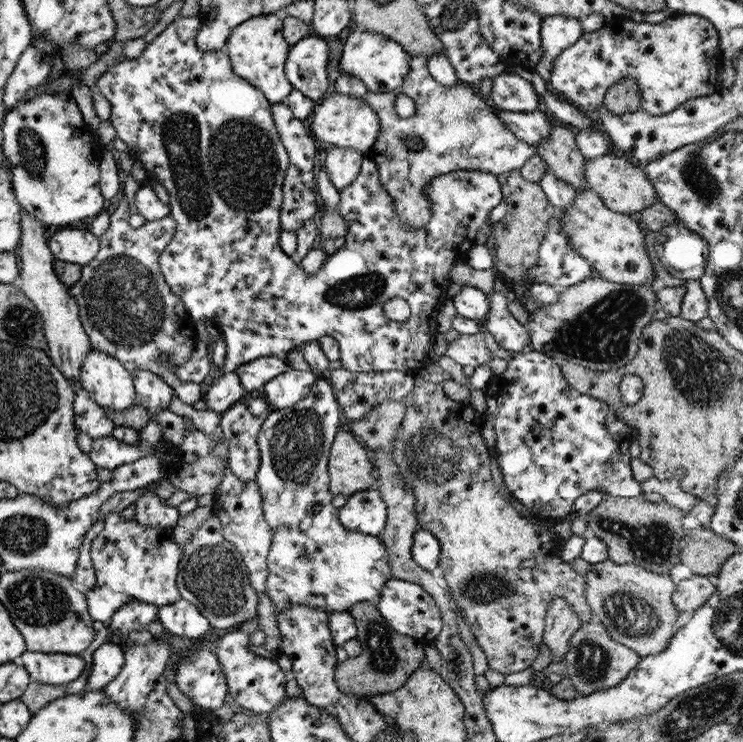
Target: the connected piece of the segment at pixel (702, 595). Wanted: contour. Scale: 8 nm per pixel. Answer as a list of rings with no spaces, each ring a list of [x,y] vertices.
[[[694,574],[688,580],[682,580],[678,590],[672,594],[673,604],[679,609],[678,614],[694,613],[714,593],[714,589],[707,575]]]

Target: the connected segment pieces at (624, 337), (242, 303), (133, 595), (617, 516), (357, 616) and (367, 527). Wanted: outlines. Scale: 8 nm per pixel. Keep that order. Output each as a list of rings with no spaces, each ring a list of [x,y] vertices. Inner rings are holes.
[[[602,276],[569,286],[558,301],[530,309],[526,328],[531,346],[559,363],[565,361],[597,372],[617,370],[638,353],[644,328],[655,318],[657,288],[652,284],[613,283]]]
[[[179,14],[165,30],[163,30],[152,42],[146,45],[140,56],[134,59],[128,59],[126,55],[118,56],[118,61],[114,65],[107,67],[106,71],[98,78],[96,86],[100,94],[108,99],[111,106],[109,120],[116,131],[120,140],[123,140],[129,149],[134,152],[133,156],[138,158],[138,173],[151,177],[153,181],[159,181],[168,191],[170,197],[170,216],[176,221],[176,232],[172,241],[160,253],[158,264],[165,278],[166,284],[170,290],[184,302],[190,318],[197,322],[202,317],[210,319],[219,327],[219,331],[224,336],[226,342],[226,360],[222,366],[220,376],[236,371],[240,365],[257,360],[258,358],[274,356],[284,359],[287,353],[292,349],[302,347],[308,341],[319,340],[322,336],[332,336],[340,348],[340,364],[343,370],[356,373],[380,373],[390,370],[400,370],[406,374],[417,374],[420,370],[431,364],[431,356],[427,349],[433,349],[435,335],[438,333],[435,323],[435,317],[440,310],[440,306],[446,302],[447,290],[452,283],[450,278],[450,269],[456,261],[466,262],[468,251],[476,245],[476,234],[483,226],[491,220],[490,212],[494,208],[502,208],[504,196],[501,192],[500,182],[494,174],[488,172],[474,171],[454,171],[445,175],[434,177],[430,184],[425,185],[424,193],[426,194],[432,216],[428,224],[420,230],[412,230],[404,226],[394,208],[394,198],[382,188],[380,174],[377,164],[364,155],[360,173],[350,185],[340,189],[340,208],[339,216],[342,216],[348,224],[348,234],[345,237],[344,246],[331,255],[326,255],[324,265],[316,273],[306,273],[300,262],[296,262],[280,248],[280,209],[284,202],[284,192],[282,190],[286,169],[290,164],[290,158],[287,150],[282,144],[282,138],[276,131],[271,103],[266,100],[266,96],[257,89],[252,83],[240,78],[232,68],[231,60],[225,50],[203,51],[196,45],[196,36],[200,32],[202,20],[200,15],[190,17]],[[390,298],[404,298],[408,302],[411,310],[411,317],[406,322],[394,322],[389,320],[384,314],[383,306]]]
[[[109,512],[103,520],[104,529],[94,538],[91,546],[96,585],[83,593],[93,620],[107,624],[120,606],[131,601],[148,602],[160,608],[181,600],[176,577],[183,552],[174,541],[173,529],[140,525],[134,518],[124,520],[121,512]]]
[[[604,495],[602,501],[584,519],[588,534],[606,543],[609,559],[616,564],[634,563],[656,573],[670,574],[681,564],[686,546],[682,510],[666,501],[653,503],[640,496]]]
[[[358,602],[357,604],[354,604],[348,612],[354,617],[354,623],[356,623],[357,628],[356,637],[358,641],[360,641],[363,649],[358,655],[358,658],[356,658],[356,662],[358,662],[359,666],[342,666],[342,672],[346,672],[346,674],[342,674],[342,676],[336,674],[334,679],[336,679],[338,689],[344,693],[370,696],[372,694],[389,693],[398,690],[398,688],[402,688],[404,682],[412,676],[412,672],[418,670],[418,668],[422,666],[422,660],[425,658],[423,643],[416,641],[414,638],[410,638],[410,636],[402,636],[402,634],[398,634],[396,630],[389,625],[385,618],[381,616],[380,612],[378,612],[376,602]]]
[[[376,487],[352,494],[339,508],[339,520],[350,531],[379,536],[387,523],[387,508],[382,494]]]

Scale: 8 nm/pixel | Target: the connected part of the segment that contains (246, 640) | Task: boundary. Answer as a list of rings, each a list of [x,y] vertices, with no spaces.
[[[256,614],[252,620],[240,624],[236,631],[221,637],[217,642],[214,653],[218,655],[218,659],[222,663],[222,671],[226,675],[230,696],[234,698],[234,702],[255,714],[266,715],[276,709],[276,706],[280,705],[280,701],[287,696],[287,680],[276,660],[256,655],[248,649],[248,645],[252,644],[250,642],[250,633],[260,629],[258,619],[260,618]]]

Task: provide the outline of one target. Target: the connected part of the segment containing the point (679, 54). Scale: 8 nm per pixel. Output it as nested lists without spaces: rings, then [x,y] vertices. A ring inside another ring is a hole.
[[[681,13],[668,16],[660,23],[642,24],[634,20],[604,32],[604,27],[592,32],[583,31],[582,36],[554,59],[548,85],[559,95],[568,99],[574,107],[586,115],[595,115],[606,96],[606,90],[622,78],[634,78],[642,92],[640,110],[650,116],[668,114],[688,99],[712,96],[721,90],[720,70],[723,66],[723,53],[719,44],[719,34],[710,19],[694,13]]]

